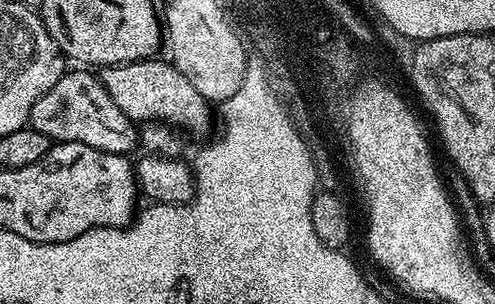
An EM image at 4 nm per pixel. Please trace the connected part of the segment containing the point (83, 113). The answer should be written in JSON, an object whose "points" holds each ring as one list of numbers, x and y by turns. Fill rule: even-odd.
{"points":[[88,70,76,71,80,72,65,71,64,76,58,78,58,82,54,82,54,86,50,86,50,90,46,90,38,102,34,102,30,127,46,134,53,142,82,142,86,148,97,148,103,152,131,153,131,148,136,148,138,144,137,125,126,114,122,114,122,110,118,110,99,75,92,73,91,76]]}

